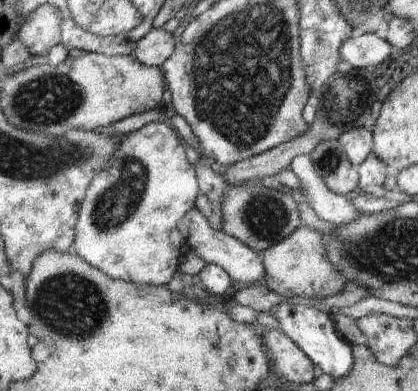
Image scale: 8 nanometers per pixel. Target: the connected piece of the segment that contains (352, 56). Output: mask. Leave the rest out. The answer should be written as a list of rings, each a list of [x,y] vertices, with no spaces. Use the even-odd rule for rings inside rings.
[[[374,33],[349,38],[339,48],[340,60],[350,63],[352,68],[375,68],[389,59],[390,55],[390,45]]]

